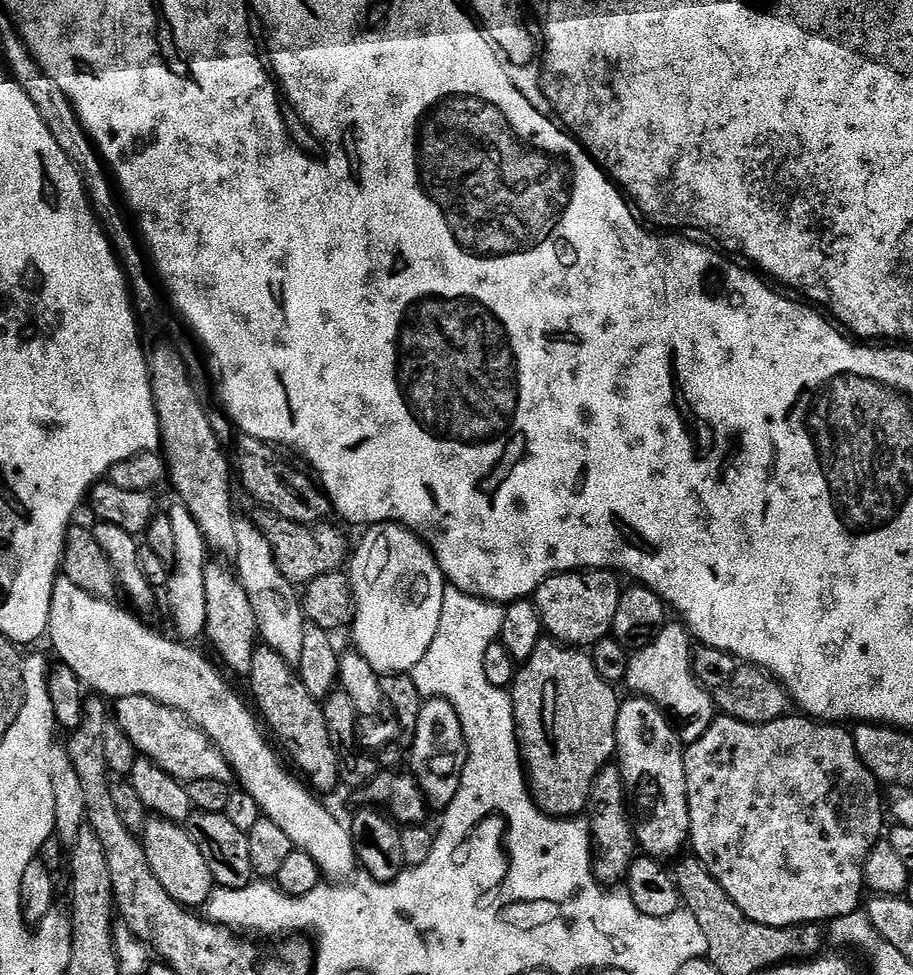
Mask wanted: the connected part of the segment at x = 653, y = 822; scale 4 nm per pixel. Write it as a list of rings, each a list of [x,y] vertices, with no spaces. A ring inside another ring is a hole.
[[[638,695],[628,699],[632,700],[621,699],[618,710],[615,759],[628,795],[637,845],[647,855],[668,862],[671,856],[679,857],[690,840],[690,810],[684,769],[686,748],[672,721],[657,704]]]

